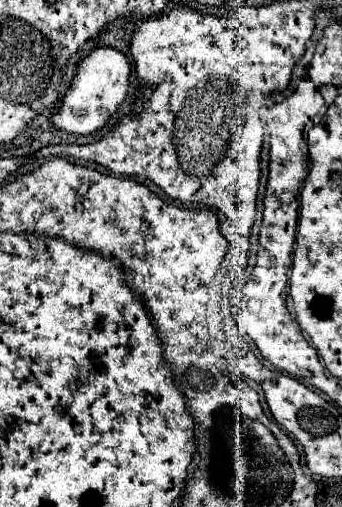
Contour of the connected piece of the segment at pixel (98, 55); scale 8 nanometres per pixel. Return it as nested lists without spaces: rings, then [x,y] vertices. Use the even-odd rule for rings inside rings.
[[[96,48],[92,50],[80,64],[78,74],[70,86],[70,90],[64,96],[64,102],[58,110],[58,114],[52,116],[54,126],[76,134],[76,136],[90,136],[106,126],[112,114],[120,110],[120,106],[128,98],[128,86],[130,86],[130,64],[128,58],[114,50],[114,48]]]

